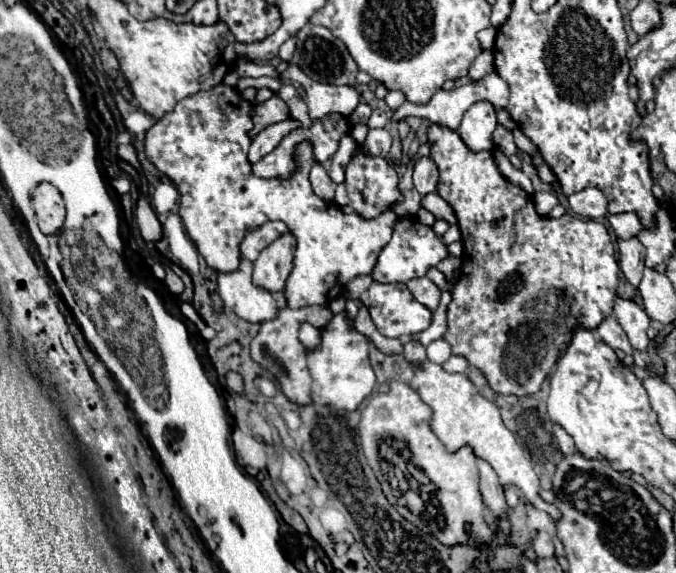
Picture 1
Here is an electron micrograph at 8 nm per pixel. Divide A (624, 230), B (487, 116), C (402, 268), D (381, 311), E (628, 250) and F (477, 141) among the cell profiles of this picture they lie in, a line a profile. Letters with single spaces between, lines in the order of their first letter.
A
B F
C
D
E

